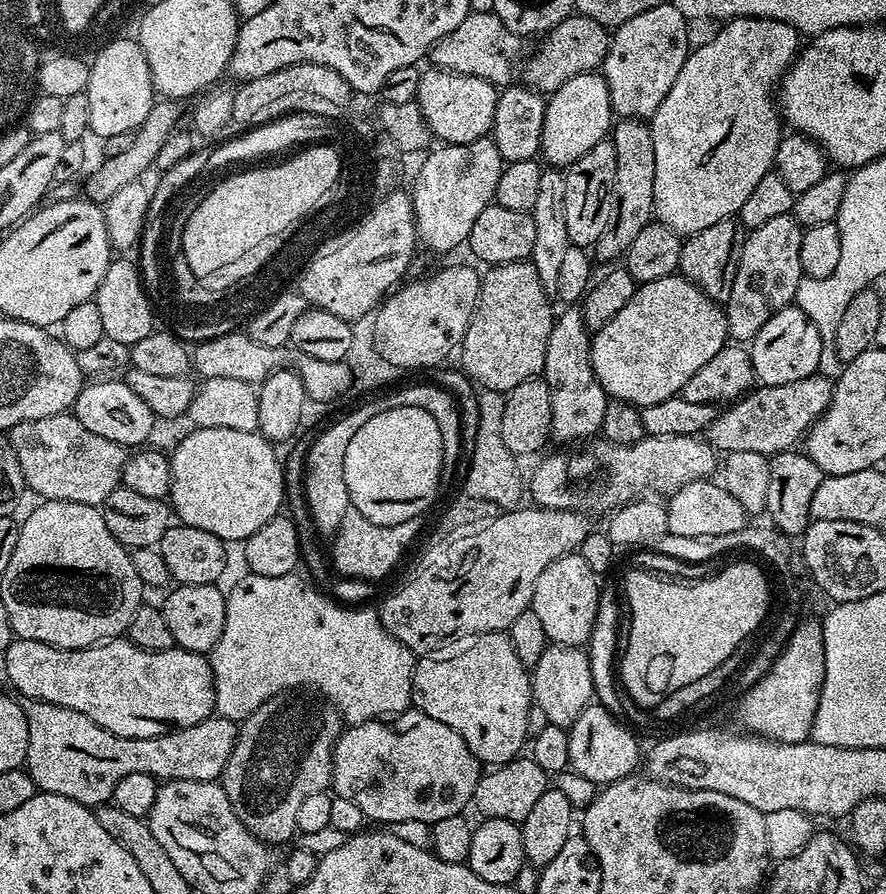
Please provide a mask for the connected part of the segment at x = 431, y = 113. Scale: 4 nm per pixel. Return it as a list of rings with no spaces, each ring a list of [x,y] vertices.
[[[425,67],[420,73],[416,105],[422,110],[429,133],[444,144],[465,144],[485,139],[494,122],[494,106],[500,92],[497,85],[470,74],[454,74],[441,68]]]

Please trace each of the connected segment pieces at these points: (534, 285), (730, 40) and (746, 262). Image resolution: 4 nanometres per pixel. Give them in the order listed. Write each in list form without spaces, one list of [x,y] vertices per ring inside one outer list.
[[[528,260],[494,264],[483,273],[476,309],[458,349],[459,367],[472,379],[473,384],[481,389],[489,388],[507,394],[511,388],[518,386],[518,382],[537,379],[543,373],[546,338],[550,338],[554,319],[551,303],[550,293],[542,286],[542,282],[538,282],[538,270],[534,270]]]
[[[738,16],[735,20],[721,23],[717,28],[720,29],[717,30],[716,36],[710,37],[705,44],[700,44],[697,48],[695,45],[689,51],[686,62],[682,62],[682,70],[678,70],[678,78],[674,86],[670,86],[670,94],[662,98],[662,106],[658,106],[658,110],[650,117],[650,127],[654,138],[654,206],[652,211],[659,223],[670,226],[670,230],[679,232],[684,238],[692,236],[698,230],[706,230],[706,226],[714,226],[714,222],[733,219],[739,213],[742,202],[750,198],[754,186],[758,186],[758,182],[762,182],[762,178],[766,178],[766,174],[773,171],[776,151],[782,139],[782,131],[780,132],[782,116],[778,111],[774,93],[802,47],[801,33],[797,32],[794,26],[781,20]]]
[[[789,214],[770,218],[766,226],[758,226],[747,233],[738,249],[734,286],[730,298],[723,305],[724,316],[728,320],[728,335],[736,342],[751,342],[778,314],[778,310],[789,307],[795,301],[798,282],[802,279],[800,251],[804,229],[796,217]]]

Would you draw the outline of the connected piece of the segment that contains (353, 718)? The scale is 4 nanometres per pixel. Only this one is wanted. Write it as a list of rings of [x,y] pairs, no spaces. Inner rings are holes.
[[[296,572],[286,574],[282,578],[266,578],[265,576],[244,574],[244,577],[232,589],[227,589],[226,626],[222,626],[222,638],[218,638],[218,642],[212,647],[210,653],[212,677],[214,678],[215,715],[242,722],[250,714],[254,714],[254,710],[258,710],[258,706],[262,706],[270,698],[279,696],[289,690],[315,690],[340,713],[343,723],[348,726],[361,724],[367,720],[391,718],[401,712],[408,711],[412,704],[412,675],[416,669],[417,657],[409,648],[402,646],[402,642],[398,642],[398,638],[394,638],[384,629],[375,607],[341,606],[331,596],[324,595],[315,583],[309,582],[303,575],[301,576]]]

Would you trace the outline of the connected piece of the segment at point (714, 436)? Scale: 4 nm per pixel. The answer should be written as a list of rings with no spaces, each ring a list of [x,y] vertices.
[[[823,374],[798,378],[786,386],[756,386],[728,408],[717,411],[710,426],[702,433],[717,453],[727,454],[743,450],[769,458],[779,452],[795,449],[807,436],[812,423],[828,408],[832,401],[833,381]]]

